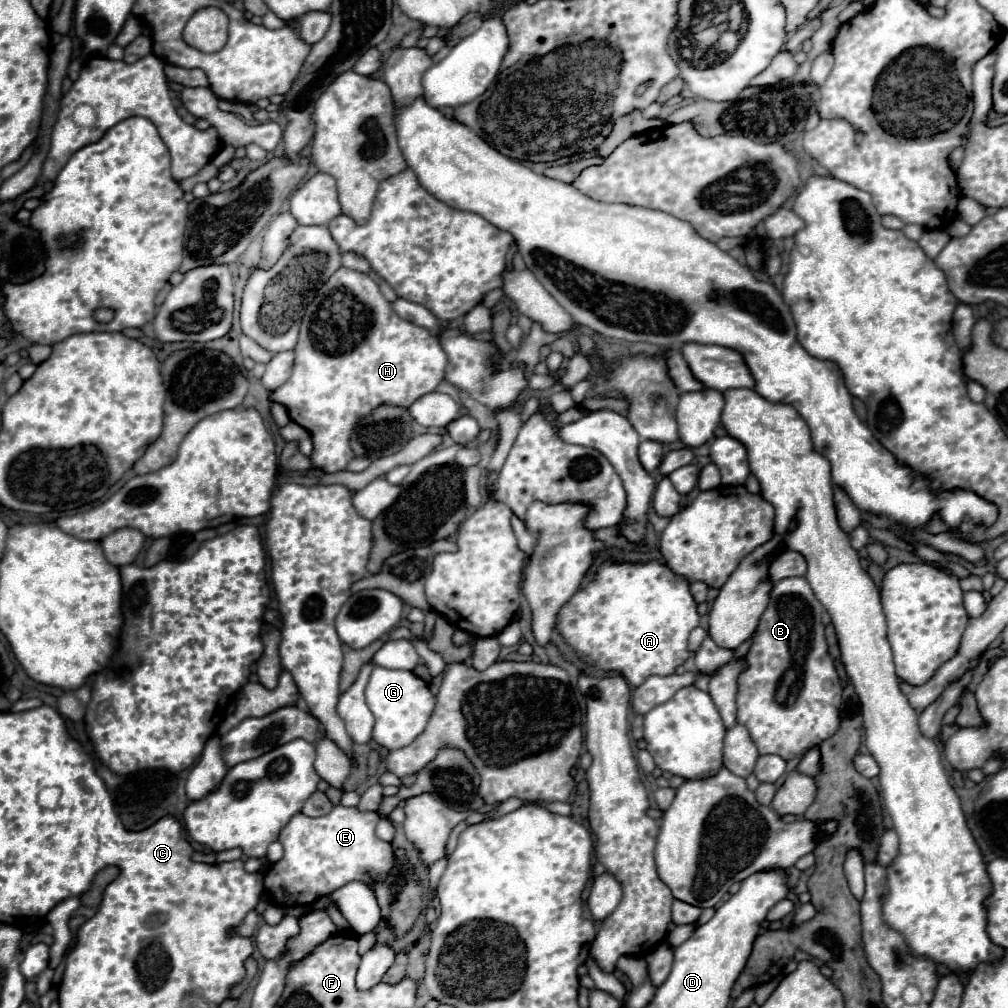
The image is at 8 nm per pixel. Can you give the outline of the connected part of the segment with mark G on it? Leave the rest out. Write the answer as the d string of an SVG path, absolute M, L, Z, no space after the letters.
M376 666L366 686L366 704L376 718L372 740L388 750L394 750L412 744L414 738L422 734L434 710L436 698L432 696L428 684L410 670L388 670Z

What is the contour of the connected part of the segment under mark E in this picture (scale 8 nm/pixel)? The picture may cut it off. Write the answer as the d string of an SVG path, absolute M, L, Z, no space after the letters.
M338 804L330 814L320 816L320 818L310 818L302 812L294 814L294 818L284 826L284 830L280 834L280 844L284 846L284 856L276 864L272 864L272 868L264 876L264 886L270 892L270 896L274 898L274 902L280 906L312 904L318 898L332 894L334 890L342 888L344 884L348 884L352 880L360 880L364 884L374 886L376 884L374 876L376 876L378 882L384 882L394 866L394 848L390 842L384 842L374 834L378 820L380 820L378 812L362 812L356 806L348 808L342 804Z

